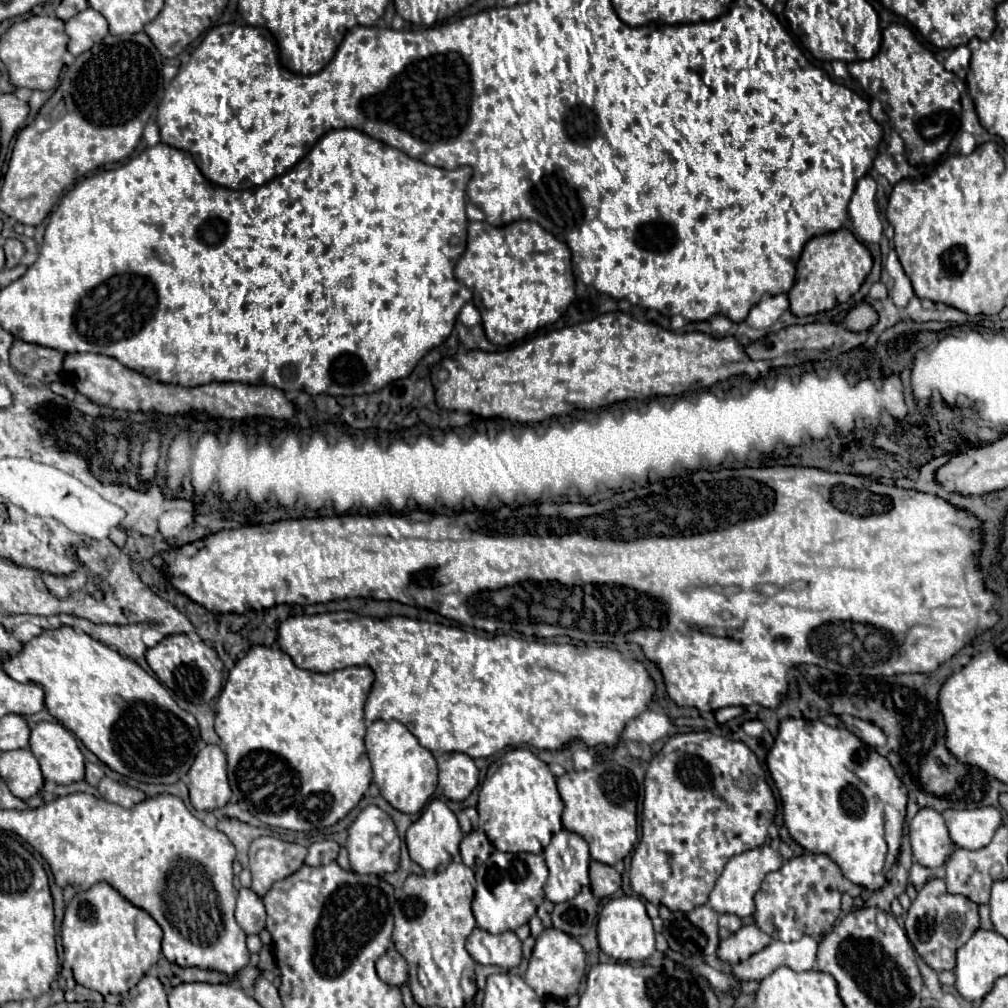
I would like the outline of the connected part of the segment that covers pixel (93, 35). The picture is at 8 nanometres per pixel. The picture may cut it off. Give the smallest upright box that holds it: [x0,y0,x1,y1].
[65,8,109,56]

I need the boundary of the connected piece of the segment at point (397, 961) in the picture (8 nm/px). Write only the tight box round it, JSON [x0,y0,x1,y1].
[377,946,407,986]

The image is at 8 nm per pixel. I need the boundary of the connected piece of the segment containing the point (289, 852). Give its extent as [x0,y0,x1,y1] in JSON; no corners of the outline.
[249,836,305,898]

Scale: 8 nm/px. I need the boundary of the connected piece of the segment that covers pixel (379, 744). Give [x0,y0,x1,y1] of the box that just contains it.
[365,720,437,814]

